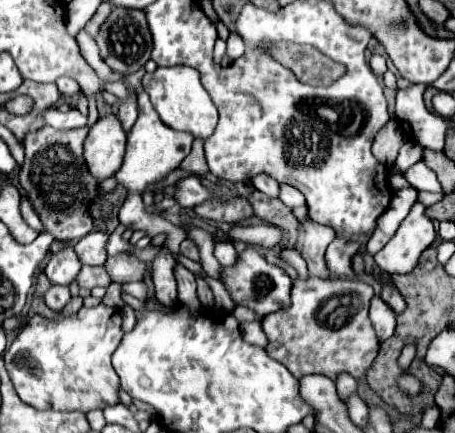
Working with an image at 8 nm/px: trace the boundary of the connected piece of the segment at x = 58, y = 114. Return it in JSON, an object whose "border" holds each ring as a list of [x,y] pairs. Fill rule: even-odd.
{"border":[[[50,108],[46,114],[44,114],[44,120],[48,126],[54,126],[58,130],[70,130],[70,128],[80,128],[80,126],[86,126],[88,124],[88,118],[76,110],[76,108],[70,108],[70,110],[58,110],[58,108]]]}

